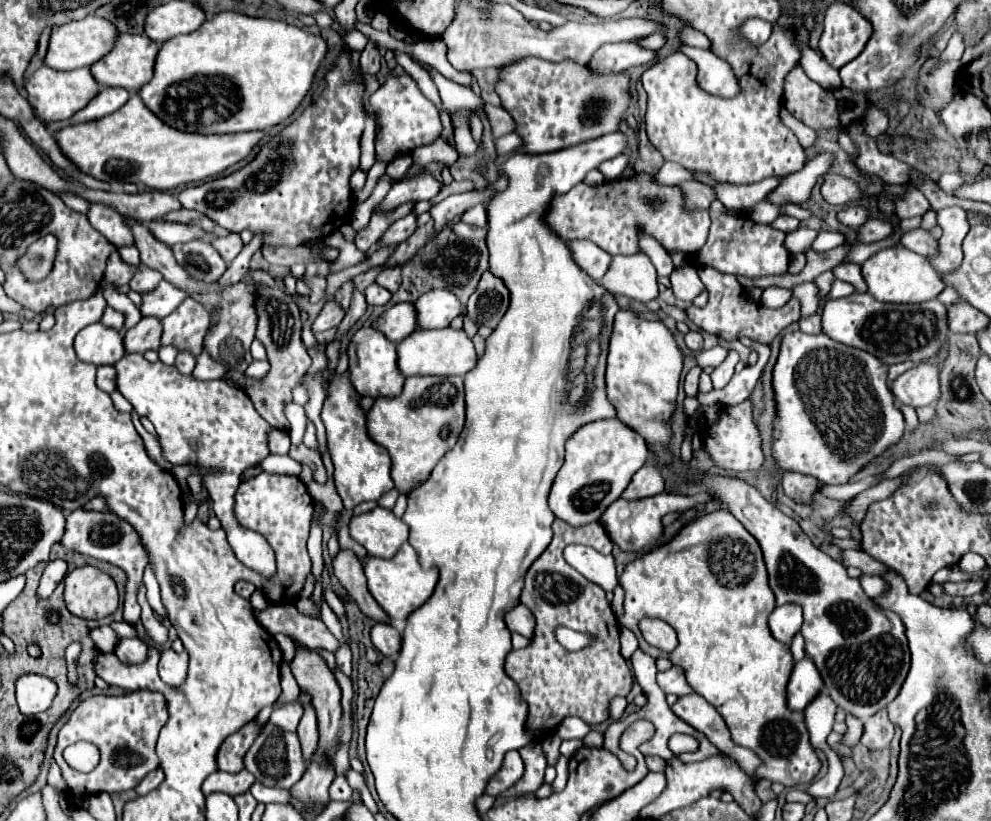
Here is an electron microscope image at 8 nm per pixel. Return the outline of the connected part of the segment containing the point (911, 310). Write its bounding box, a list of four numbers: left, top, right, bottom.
[821,293,947,365]

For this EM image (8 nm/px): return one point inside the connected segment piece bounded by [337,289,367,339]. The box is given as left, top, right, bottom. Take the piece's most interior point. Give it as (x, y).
(358, 305)

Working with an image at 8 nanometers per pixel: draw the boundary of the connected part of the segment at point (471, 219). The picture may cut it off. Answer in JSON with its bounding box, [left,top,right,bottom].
[461,205,487,227]

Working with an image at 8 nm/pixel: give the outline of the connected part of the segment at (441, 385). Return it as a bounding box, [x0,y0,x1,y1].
[365,377,465,494]

